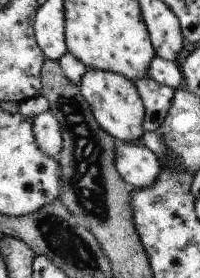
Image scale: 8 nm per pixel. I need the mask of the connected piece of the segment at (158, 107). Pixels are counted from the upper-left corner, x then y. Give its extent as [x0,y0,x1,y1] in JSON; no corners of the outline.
[136,77,176,133]

